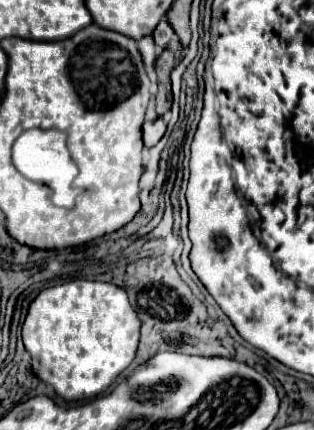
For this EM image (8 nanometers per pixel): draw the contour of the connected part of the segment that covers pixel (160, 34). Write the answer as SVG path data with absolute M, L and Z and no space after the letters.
M163 18L161 24L159 24L159 26L155 28L155 32L153 32L153 40L155 40L155 44L157 44L159 48L165 48L173 36L175 36L173 28L171 28L171 26L167 24L167 20Z

